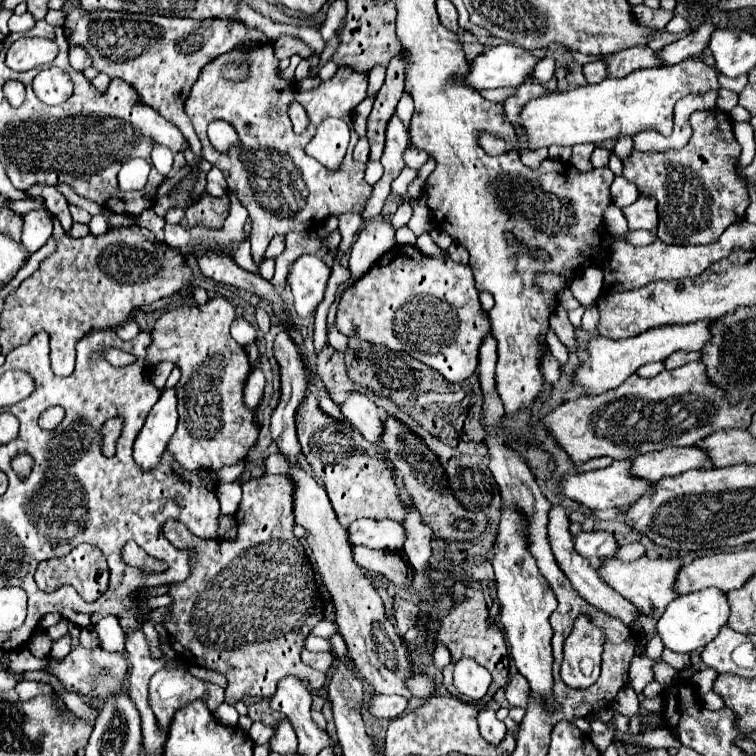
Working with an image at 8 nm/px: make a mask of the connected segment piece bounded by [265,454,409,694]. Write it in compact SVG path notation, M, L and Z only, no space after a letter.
M273 454L265 460L267 474L281 474L283 470L287 470L295 480L295 522L309 532L307 544L315 558L317 572L323 580L323 588L333 600L337 626L347 642L348 655L355 670L359 672L359 678L371 684L377 694L409 694L409 690L405 688L409 662L407 652L403 648L403 640L397 634L397 628L387 620L383 602L377 590L373 588L371 580L353 562L347 530L337 524L337 516L331 508L325 488L319 486L303 468L291 466L281 454Z

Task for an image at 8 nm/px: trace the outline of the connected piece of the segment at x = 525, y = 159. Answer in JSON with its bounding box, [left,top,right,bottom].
[520,148,548,169]

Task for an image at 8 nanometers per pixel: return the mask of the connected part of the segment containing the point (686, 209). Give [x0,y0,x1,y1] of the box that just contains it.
[623,110,749,244]

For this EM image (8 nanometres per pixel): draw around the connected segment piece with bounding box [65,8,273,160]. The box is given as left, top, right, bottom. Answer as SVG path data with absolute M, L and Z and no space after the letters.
M75 8L67 16L65 24L69 46L83 46L93 58L93 66L105 72L109 78L121 78L131 84L141 102L153 106L161 116L171 120L189 142L197 160L203 158L201 142L193 132L191 120L183 110L183 104L191 92L193 82L201 74L201 68L213 58L231 52L233 48L253 48L257 44L271 44L261 30L249 28L239 20L215 18L215 20L189 20L189 18L165 18L149 14L93 10L81 12Z

